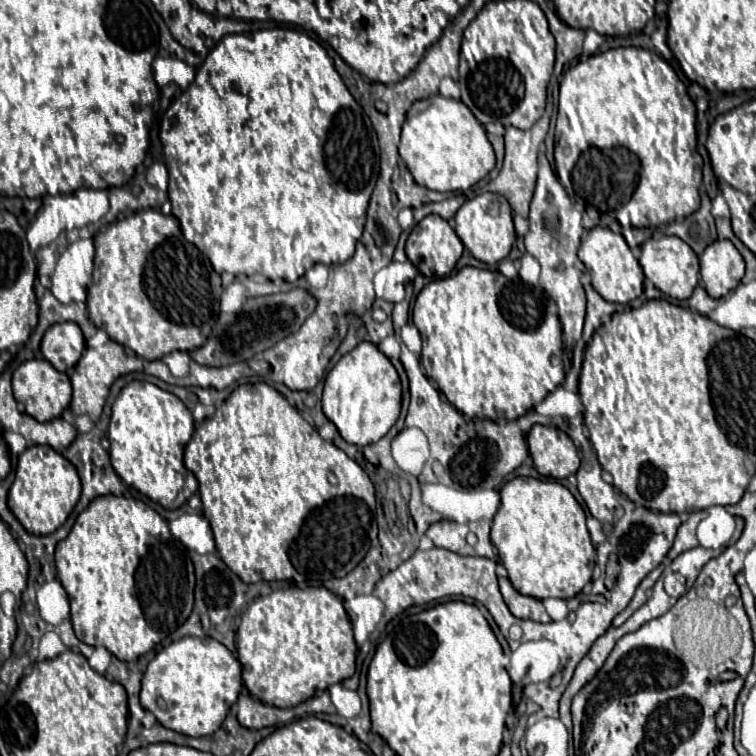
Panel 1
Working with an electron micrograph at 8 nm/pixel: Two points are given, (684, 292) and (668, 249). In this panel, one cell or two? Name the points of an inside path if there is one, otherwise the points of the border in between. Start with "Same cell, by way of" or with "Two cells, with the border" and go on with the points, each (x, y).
Same cell, by way of (676, 271)

